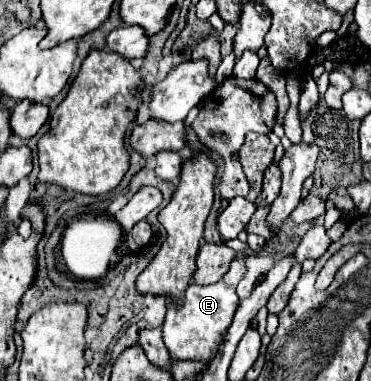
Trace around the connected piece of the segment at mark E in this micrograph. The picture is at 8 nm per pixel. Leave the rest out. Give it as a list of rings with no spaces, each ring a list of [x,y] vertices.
[[[234,259],[230,263],[228,273],[220,281],[216,281],[212,285],[190,283],[180,305],[178,303],[168,305],[166,319],[162,325],[162,337],[164,337],[164,345],[168,347],[170,359],[188,359],[188,361],[210,363],[218,355],[218,349],[226,337],[226,329],[230,329],[230,321],[238,307],[236,285],[244,273],[246,273],[244,263]]]

